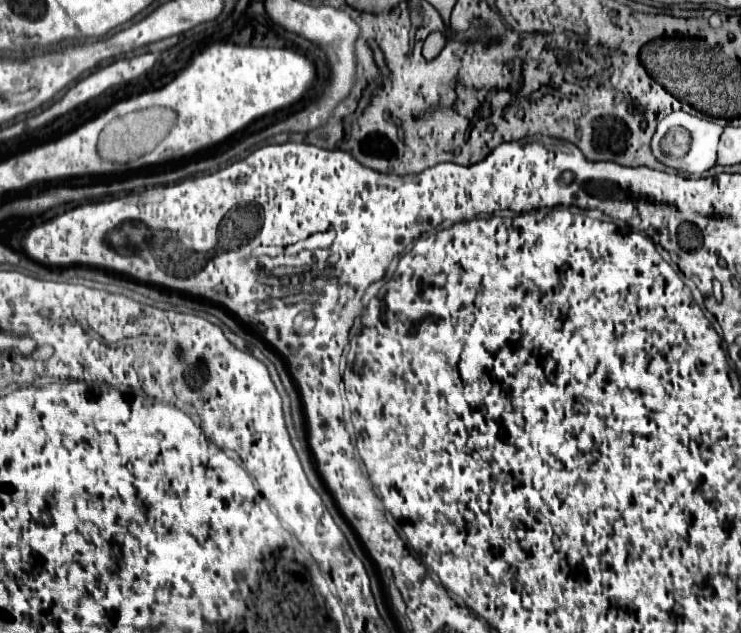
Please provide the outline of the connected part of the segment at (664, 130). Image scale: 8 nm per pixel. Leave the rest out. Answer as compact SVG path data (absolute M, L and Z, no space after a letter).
M675 111L659 123L651 141L651 149L653 149L653 155L667 167L679 169L683 173L703 175L707 169L711 169L717 163L717 143L721 133L723 133L723 127L713 119L701 119L685 111Z

